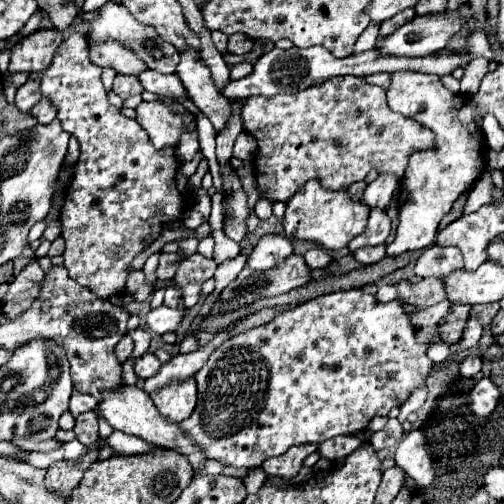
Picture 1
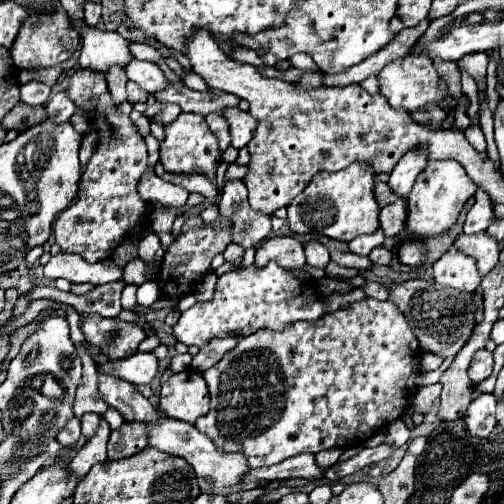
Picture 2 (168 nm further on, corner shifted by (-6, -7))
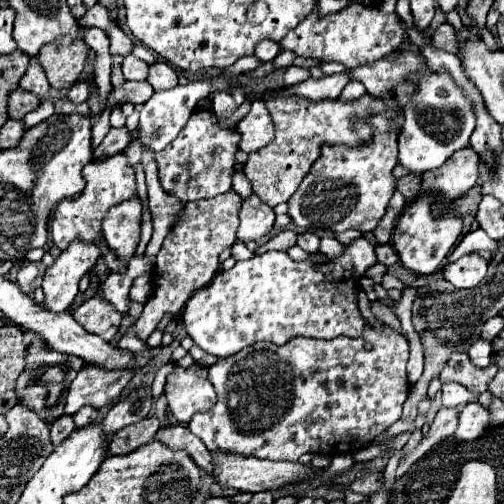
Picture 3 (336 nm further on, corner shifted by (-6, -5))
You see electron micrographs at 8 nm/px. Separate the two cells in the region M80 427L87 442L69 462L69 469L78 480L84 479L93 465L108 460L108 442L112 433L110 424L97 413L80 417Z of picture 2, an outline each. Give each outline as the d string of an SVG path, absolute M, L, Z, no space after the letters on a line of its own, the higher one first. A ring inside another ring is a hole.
M87 413L80 417L80 427L84 437L90 440L93 437L95 431L97 431L97 426L99 425L100 416L97 413Z
M100 416L97 431L95 431L93 437L87 440L85 445L77 451L77 455L69 462L69 469L75 476L78 476L78 480L84 479L93 465L108 460L107 451L111 433L110 424Z

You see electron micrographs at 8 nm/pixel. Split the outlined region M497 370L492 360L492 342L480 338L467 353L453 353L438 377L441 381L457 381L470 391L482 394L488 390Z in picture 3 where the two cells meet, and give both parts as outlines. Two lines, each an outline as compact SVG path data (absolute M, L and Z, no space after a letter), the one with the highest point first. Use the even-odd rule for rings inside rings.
M480 338L467 350L467 355L475 368L486 368L493 361L492 342Z
M455 352L447 360L447 364L440 375L441 381L457 381L470 391L482 394L488 390L491 380L497 374L497 365L494 361L489 366L480 369L471 364L467 353Z

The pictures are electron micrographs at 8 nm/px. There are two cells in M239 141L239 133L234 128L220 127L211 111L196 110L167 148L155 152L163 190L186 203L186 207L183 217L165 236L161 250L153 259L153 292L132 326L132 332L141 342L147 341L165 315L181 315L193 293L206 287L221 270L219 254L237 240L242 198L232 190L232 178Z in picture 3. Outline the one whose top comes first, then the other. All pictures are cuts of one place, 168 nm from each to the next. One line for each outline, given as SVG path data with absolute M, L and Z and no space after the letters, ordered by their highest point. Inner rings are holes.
M196 110L167 148L155 152L163 190L186 204L217 197L232 190L232 178L236 170L233 166L239 141L239 133L234 128L220 127L218 118L211 111Z
M229 190L217 197L186 204L183 217L165 236L161 250L153 259L154 268L151 274L153 292L144 304L143 313L132 326L132 332L138 340L146 342L165 315L172 314L175 317L181 315L193 293L206 287L221 270L219 254L224 249L230 249L237 240L241 202L242 198L238 193Z

